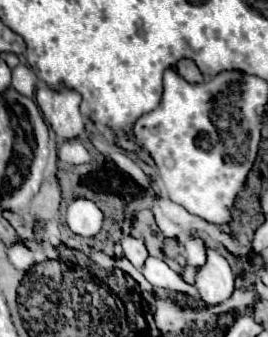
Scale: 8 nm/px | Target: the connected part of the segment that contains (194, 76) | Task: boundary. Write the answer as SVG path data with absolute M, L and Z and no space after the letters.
M182 60L182 62L178 62L176 68L178 68L178 74L180 74L184 80L192 82L192 84L204 80L202 72L200 72L200 70L194 66L194 62L190 62L190 60Z

